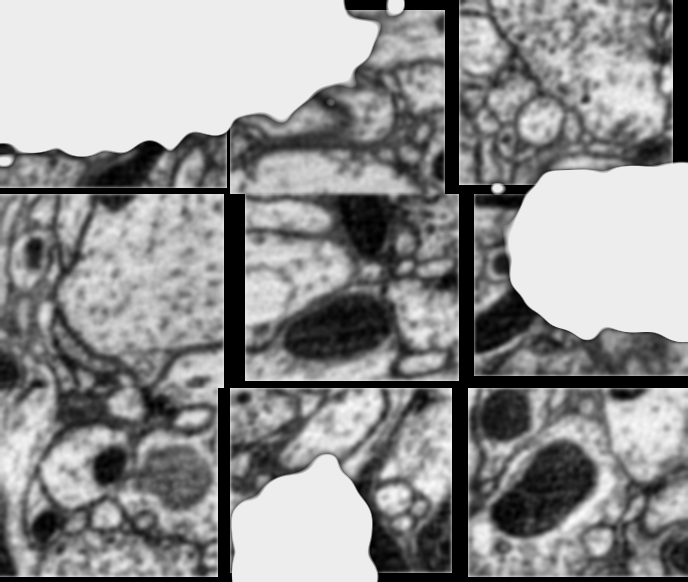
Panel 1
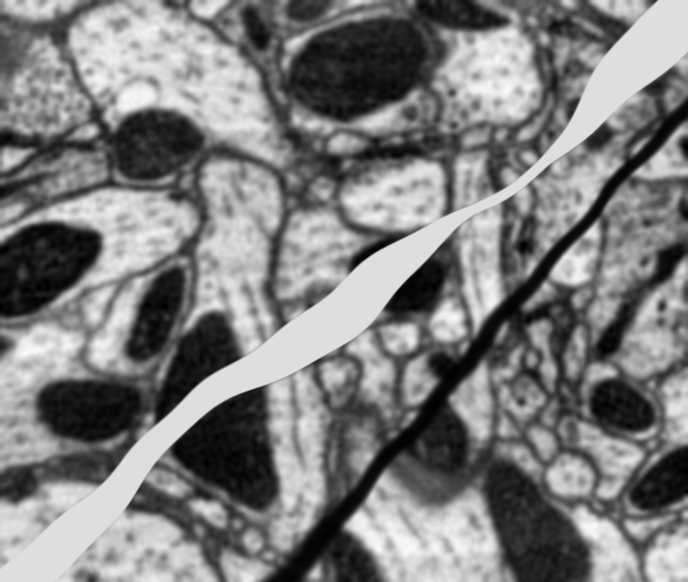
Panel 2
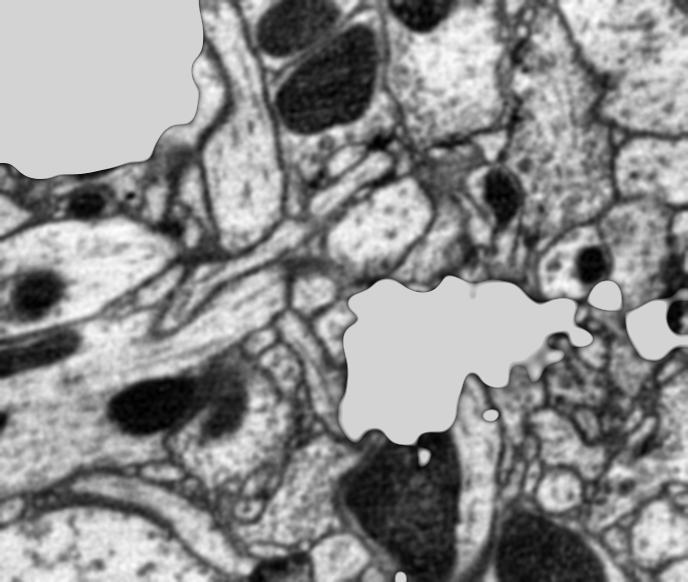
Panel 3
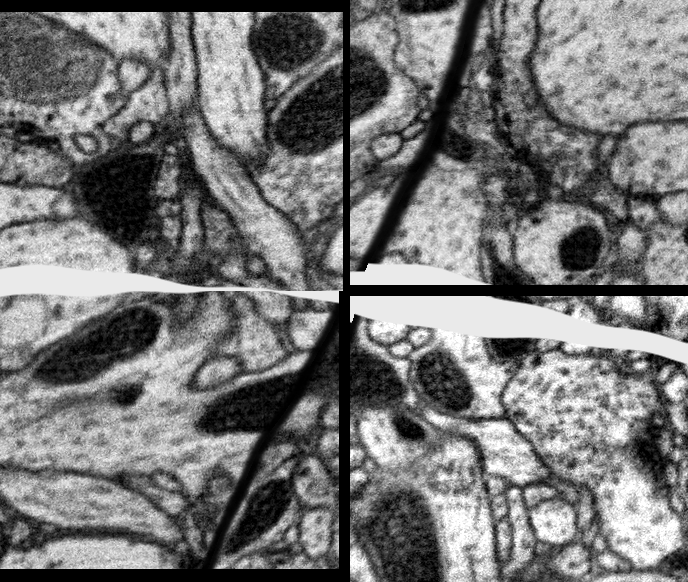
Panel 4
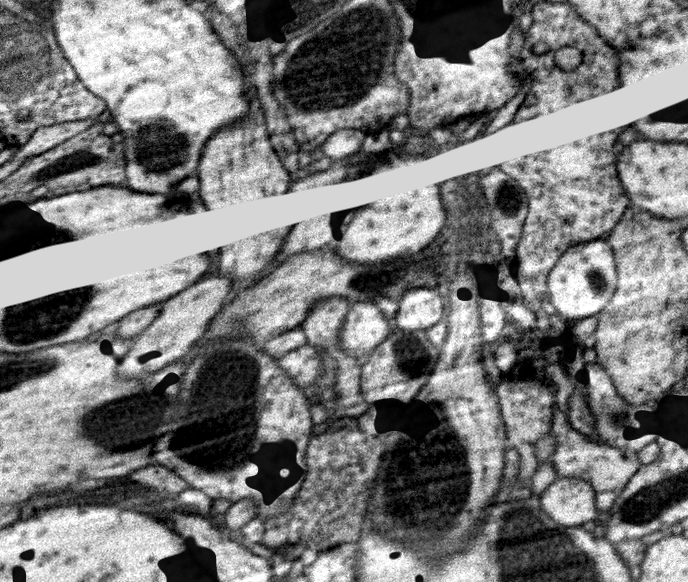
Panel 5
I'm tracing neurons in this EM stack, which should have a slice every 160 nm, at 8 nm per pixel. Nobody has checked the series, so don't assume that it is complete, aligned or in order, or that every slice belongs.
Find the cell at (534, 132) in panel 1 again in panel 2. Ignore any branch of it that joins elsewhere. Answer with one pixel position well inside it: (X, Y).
(570, 476)

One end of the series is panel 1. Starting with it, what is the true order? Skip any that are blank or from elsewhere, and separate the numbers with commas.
1, 4, 3, 5, 2

